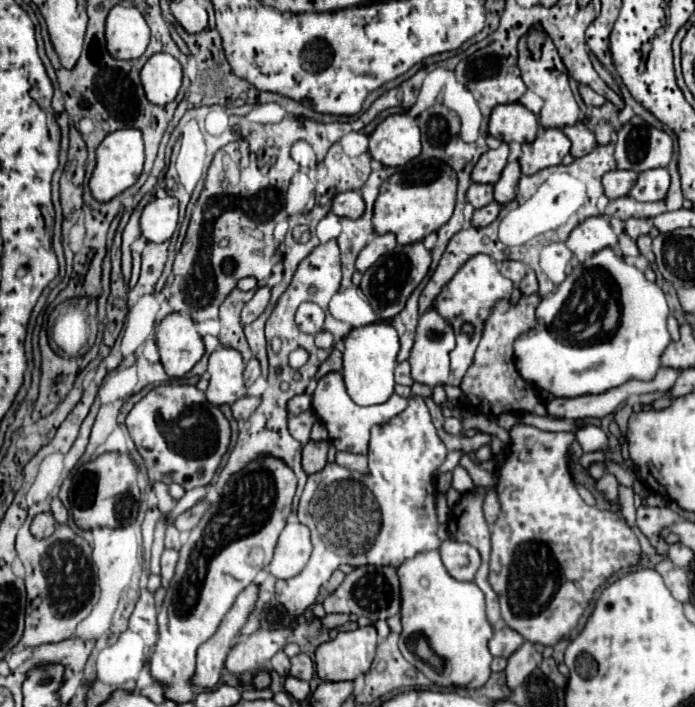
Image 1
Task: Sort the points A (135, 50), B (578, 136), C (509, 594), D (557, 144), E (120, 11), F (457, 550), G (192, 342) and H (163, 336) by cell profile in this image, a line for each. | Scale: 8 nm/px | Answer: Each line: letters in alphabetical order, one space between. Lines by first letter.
A E
B
C
D
F
G H

